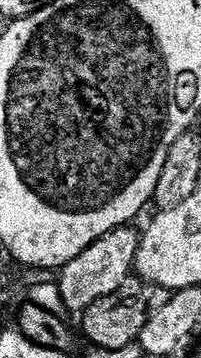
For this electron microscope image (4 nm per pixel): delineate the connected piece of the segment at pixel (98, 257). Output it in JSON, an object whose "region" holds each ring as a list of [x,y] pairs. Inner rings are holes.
{"region":[[[125,226],[115,228],[113,232],[107,232],[102,238],[98,238],[78,258],[65,264],[59,273],[58,283],[62,298],[69,313],[82,314],[94,302],[114,294],[133,275],[141,233],[135,232],[135,227]]]}

